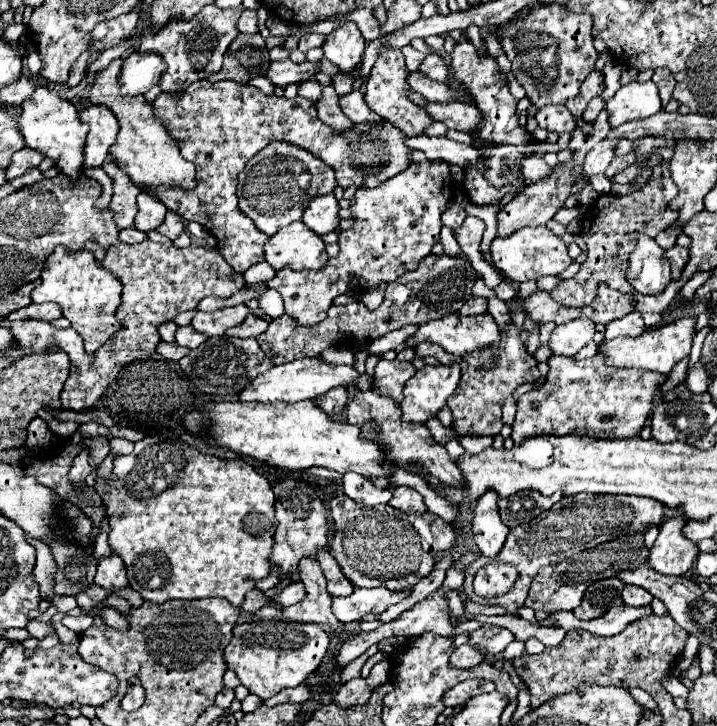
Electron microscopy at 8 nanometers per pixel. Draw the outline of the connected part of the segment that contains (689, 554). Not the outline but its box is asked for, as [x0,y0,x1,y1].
[650,516,700,576]

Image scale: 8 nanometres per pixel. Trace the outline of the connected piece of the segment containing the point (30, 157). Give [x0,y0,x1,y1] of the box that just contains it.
[6,146,44,182]

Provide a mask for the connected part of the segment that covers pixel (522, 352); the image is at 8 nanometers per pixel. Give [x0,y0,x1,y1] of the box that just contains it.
[448,324,540,436]

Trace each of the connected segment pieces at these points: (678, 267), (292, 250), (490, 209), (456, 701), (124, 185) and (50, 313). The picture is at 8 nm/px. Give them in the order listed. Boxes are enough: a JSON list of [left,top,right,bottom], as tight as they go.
[[666,244,688,280],[264,222,328,270],[466,200,506,264],[444,680,494,708],[102,156,140,230],[8,304,62,322]]

